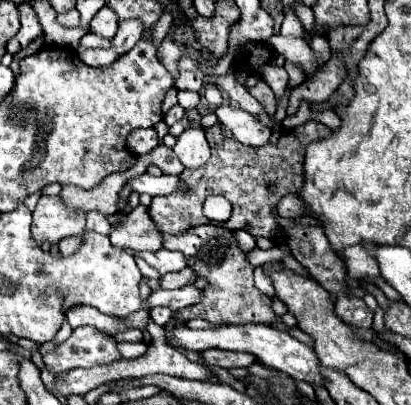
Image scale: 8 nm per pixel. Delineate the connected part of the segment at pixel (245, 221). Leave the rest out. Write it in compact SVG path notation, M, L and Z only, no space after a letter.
M308 120L306 124L284 130L276 144L264 144L258 148L238 144L234 138L224 136L222 124L214 124L212 128L206 128L206 138L212 148L212 158L204 168L198 170L184 170L180 174L182 184L186 186L186 192L174 192L170 196L156 196L152 198L152 204L148 206L150 218L154 220L156 228L160 232L178 234L192 226L210 224L210 220L202 212L202 204L208 196L220 194L230 200L232 204L232 216L228 222L224 222L224 228L230 230L248 230L254 236L264 236L272 242L282 242L284 232L278 224L278 202L286 194L298 194L304 188L304 154L306 146L316 140L324 140L332 134L330 128L326 128L322 122Z

